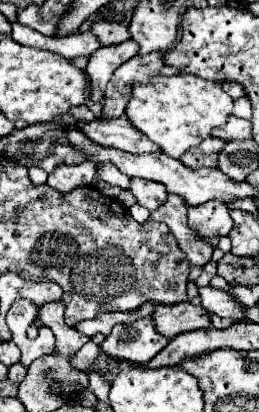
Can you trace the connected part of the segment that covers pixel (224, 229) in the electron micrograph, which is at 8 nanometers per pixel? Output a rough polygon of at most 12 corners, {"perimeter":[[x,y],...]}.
{"perimeter":[[209,200],[189,208],[189,228],[215,242],[233,228],[229,208]]}

